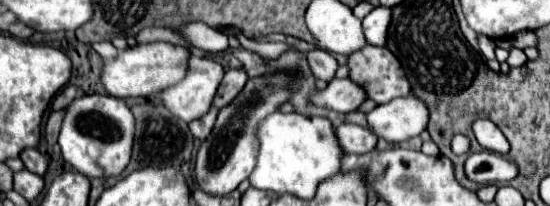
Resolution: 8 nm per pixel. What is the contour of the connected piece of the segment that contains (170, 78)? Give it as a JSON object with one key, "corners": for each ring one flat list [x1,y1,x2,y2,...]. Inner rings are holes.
{"corners":[[152,42,152,44,140,44,128,50,122,50,118,58,106,60,100,80,108,94,116,98,128,98,128,96,150,96,158,94,164,88,170,88,172,84,180,82,188,72,188,58,190,48,170,44,170,42]]}

